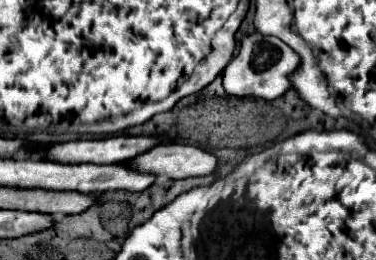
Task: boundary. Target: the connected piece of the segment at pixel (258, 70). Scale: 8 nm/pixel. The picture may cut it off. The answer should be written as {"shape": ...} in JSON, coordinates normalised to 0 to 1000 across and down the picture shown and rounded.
{"shape":[[[673,127],[673,135],[646,142],[636,212],[625,212],[614,242],[598,258],[593,335],[609,365],[625,365],[625,373],[689,373],[689,381],[726,388],[769,342],[763,288],[779,281],[790,250],[795,250],[795,212],[747,150]]]}

